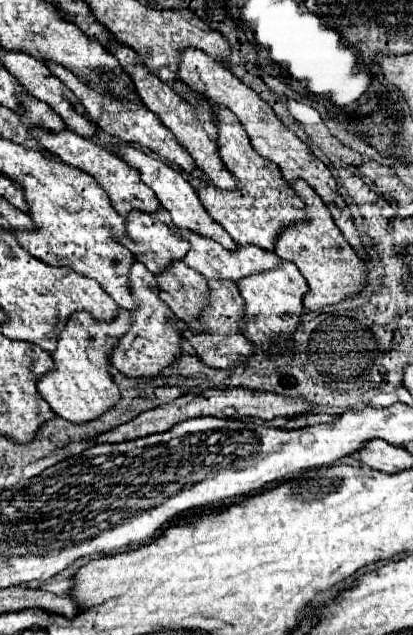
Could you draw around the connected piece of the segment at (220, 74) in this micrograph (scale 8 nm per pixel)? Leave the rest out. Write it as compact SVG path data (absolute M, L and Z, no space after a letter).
M185 48L179 52L179 70L177 70L177 78L187 84L189 88L193 88L195 92L203 94L205 98L209 98L211 102L229 108L241 122L241 126L245 128L251 146L263 156L269 158L271 162L275 162L285 180L293 180L293 178L303 178L321 198L325 204L333 202L339 206L345 206L343 198L337 194L337 184L335 178L331 176L329 168L311 154L309 146L295 134L291 132L271 110L269 104L265 104L249 86L245 86L241 80L237 80L221 62L213 60L211 56L207 56L205 52L197 50L197 48Z

